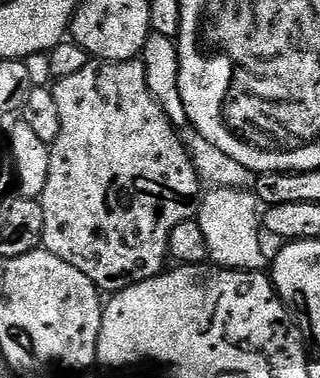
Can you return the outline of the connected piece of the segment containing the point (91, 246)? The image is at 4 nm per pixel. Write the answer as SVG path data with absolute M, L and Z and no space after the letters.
M135 58L132 60L95 60L91 59L89 64L84 66L84 70L79 70L77 74L72 74L68 78L57 81L52 88L54 97L56 98L56 107L60 110L60 134L56 138L54 144L49 145L50 161L48 162L48 182L44 182L44 190L40 197L42 202L42 209L44 210L44 238L42 239L42 248L45 251L52 253L56 258L60 258L64 262L68 262L68 266L76 266L76 270L80 270L80 274L84 274L89 278L94 285L106 294L113 294L115 292L123 292L128 286L132 286L136 282L144 282L148 278L153 276L159 276L161 272L167 267L166 256L171 255L170 251L170 234L176 230L176 226L180 226L180 222L185 220L193 220L198 215L198 205L200 203L200 197L204 192L204 183L201 177L198 175L198 168L195 164L195 159L190 156L189 151L186 149L186 145L183 144L182 137L179 129L175 128L170 123L170 119L166 117L166 112L162 109L161 104L156 102L154 95L148 90L148 82L146 81L146 71L142 65L141 59Z

